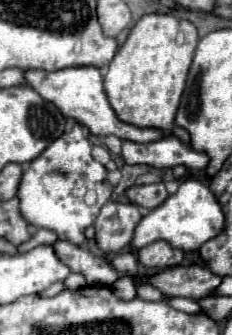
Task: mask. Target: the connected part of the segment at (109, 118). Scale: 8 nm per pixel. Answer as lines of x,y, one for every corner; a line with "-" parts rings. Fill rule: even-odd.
70,67
70,69
58,69
58,71
26,71
26,81
32,85
34,91
38,91
46,101
54,103
64,117
72,117
78,123
86,125
90,133
94,135
116,135
120,139
136,141
136,143
152,143
162,137
166,137
166,131
154,129
154,127
136,127
130,123
124,123
116,117
114,109
110,107
104,87
102,87
102,75
100,69
94,67

